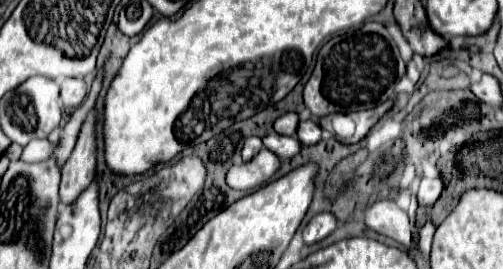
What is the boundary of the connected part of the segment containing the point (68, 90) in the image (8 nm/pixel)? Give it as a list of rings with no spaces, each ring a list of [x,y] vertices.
[[[66,78],[64,82],[60,82],[60,98],[68,108],[78,108],[86,94],[88,88],[82,78]]]

